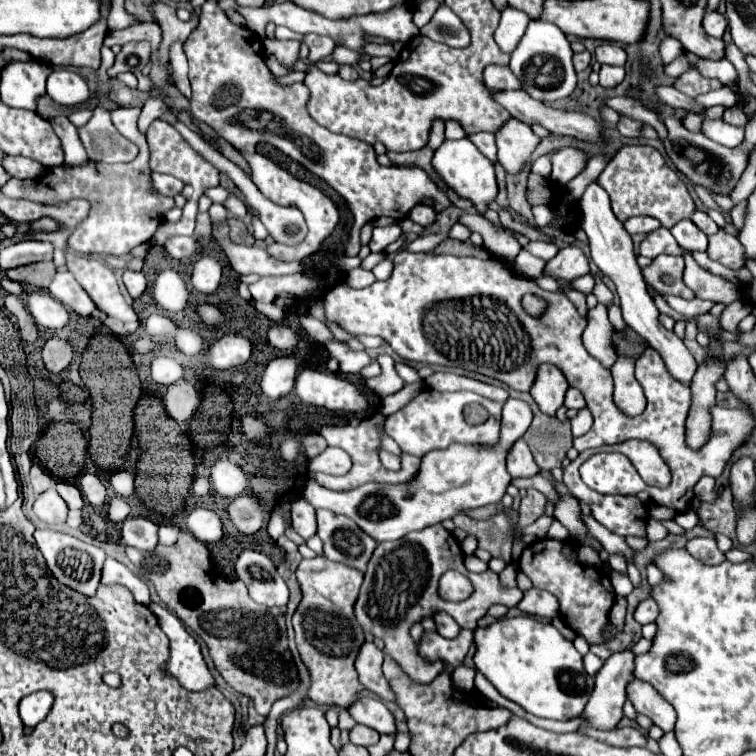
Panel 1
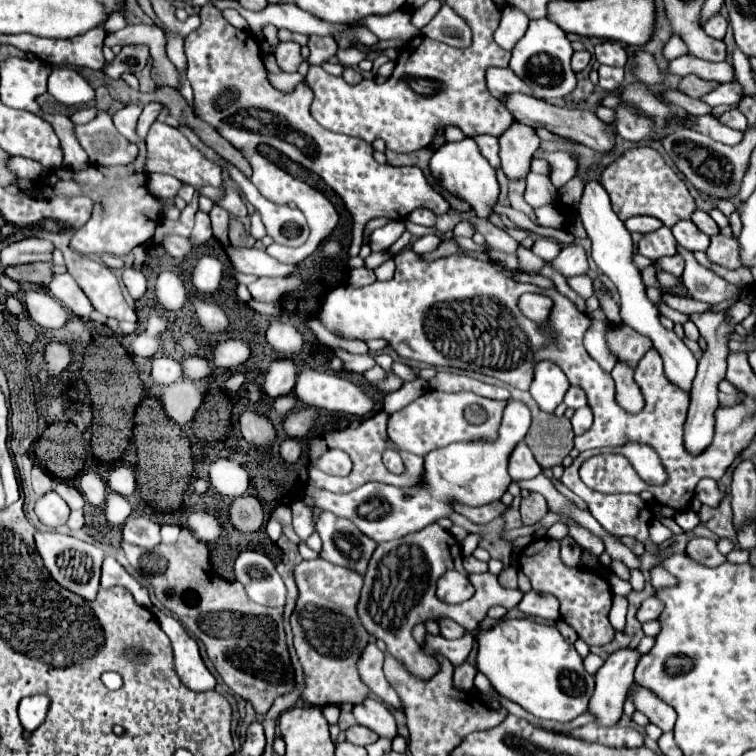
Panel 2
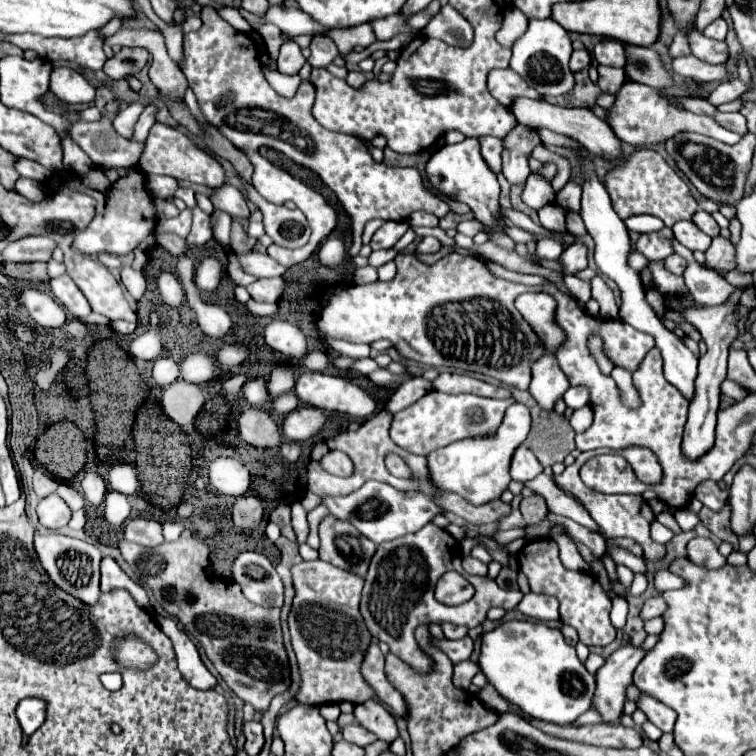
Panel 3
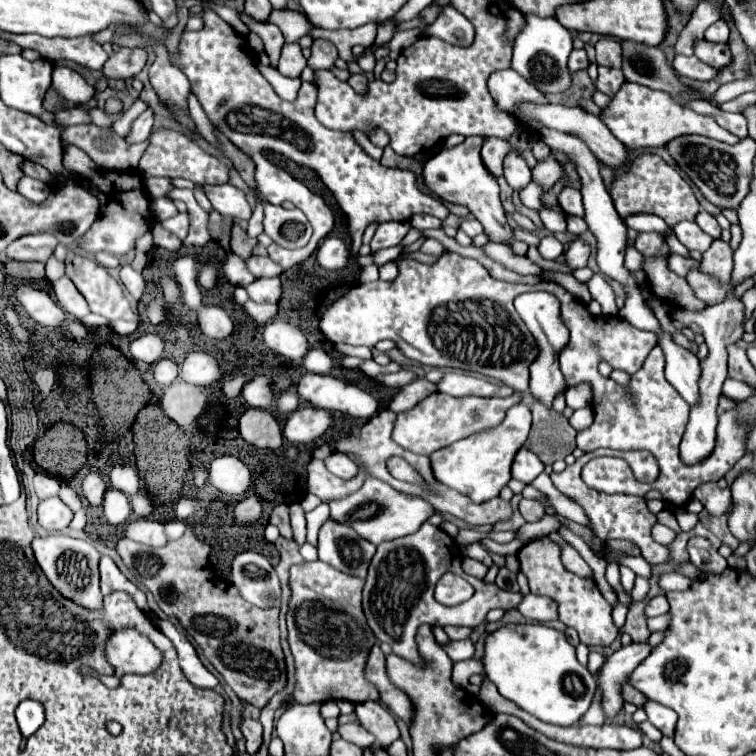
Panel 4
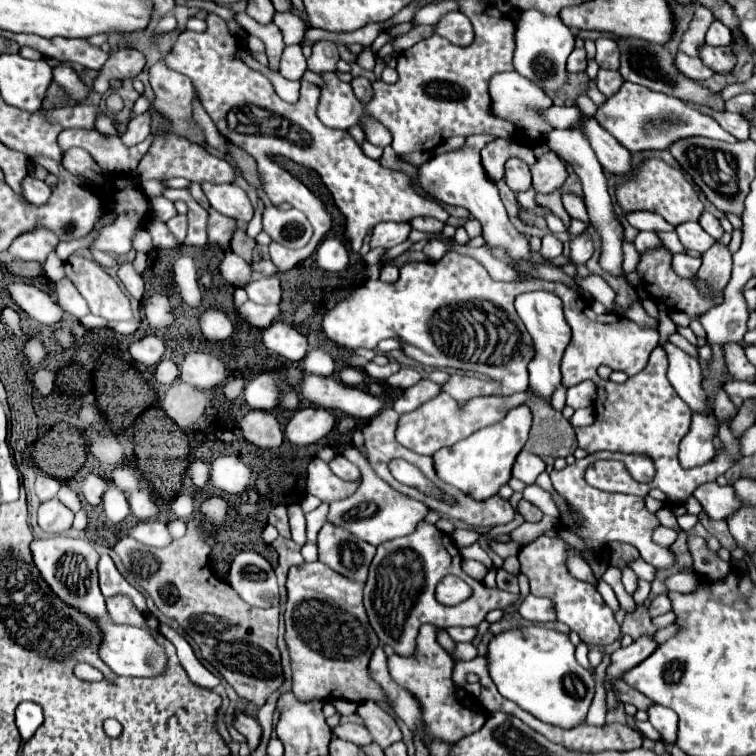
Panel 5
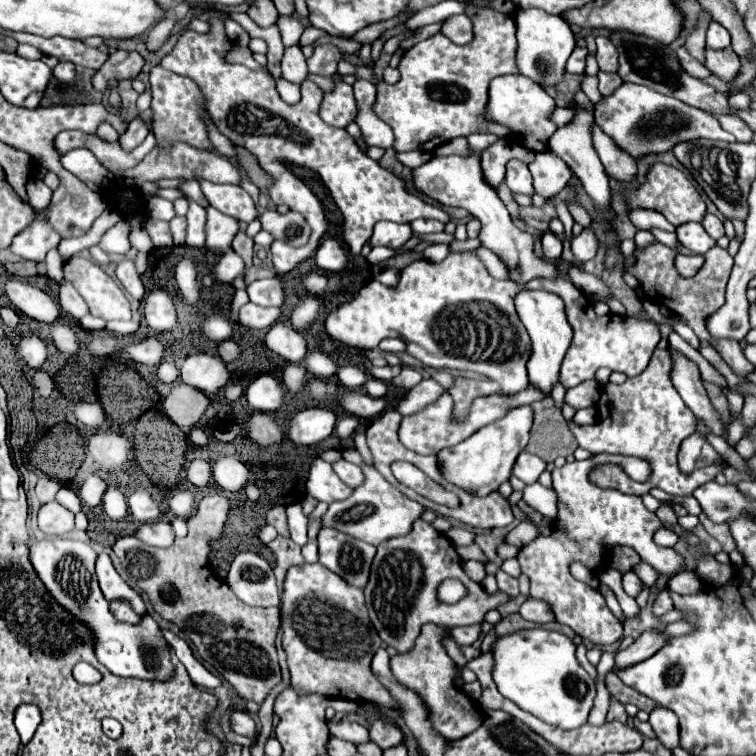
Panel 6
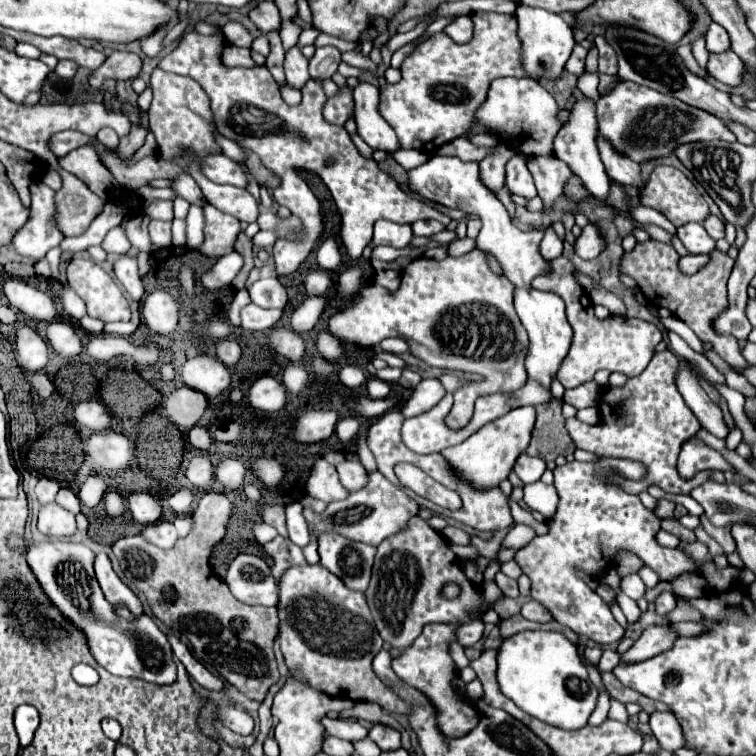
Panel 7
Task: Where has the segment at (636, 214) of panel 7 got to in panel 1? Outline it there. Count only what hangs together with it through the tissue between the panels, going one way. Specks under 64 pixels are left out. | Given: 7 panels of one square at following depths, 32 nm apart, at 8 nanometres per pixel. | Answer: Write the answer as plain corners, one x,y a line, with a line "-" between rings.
634,216
634,218
624,222
624,228
626,228
626,232
630,236
634,236
634,234
648,234
648,232
660,228
660,222
656,218
650,218
650,216

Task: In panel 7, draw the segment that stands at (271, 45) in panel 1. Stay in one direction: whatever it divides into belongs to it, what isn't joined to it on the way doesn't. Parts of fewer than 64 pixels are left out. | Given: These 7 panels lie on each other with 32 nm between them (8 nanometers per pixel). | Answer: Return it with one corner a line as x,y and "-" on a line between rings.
296,46
286,52
284,74
286,74
286,82
292,84
292,86
296,86
296,88
302,88
310,80
308,60
304,58
304,54

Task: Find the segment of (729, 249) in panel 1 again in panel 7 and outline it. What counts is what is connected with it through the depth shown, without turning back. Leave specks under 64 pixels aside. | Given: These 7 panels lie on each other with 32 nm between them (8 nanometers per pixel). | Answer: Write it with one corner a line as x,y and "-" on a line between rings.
648,240
644,244
636,244
636,248
630,254
622,256
620,270
624,274
630,274
638,282
638,286
644,292
644,296
648,298
648,302
658,304
662,308
668,308
674,316
678,316
682,322
686,322
702,342
710,342
712,348
734,370
744,370
750,364
744,360
742,350
738,346
738,340
732,338
732,336
720,336
710,328
710,322
728,304
728,300
726,300
726,282
728,282
728,276
732,272
734,260
718,248
714,248
708,256
710,256
710,260
704,268
700,268
700,272
696,272
694,276
684,276
678,268
680,255
676,250
671,245
662,244
662,242
656,242
656,240

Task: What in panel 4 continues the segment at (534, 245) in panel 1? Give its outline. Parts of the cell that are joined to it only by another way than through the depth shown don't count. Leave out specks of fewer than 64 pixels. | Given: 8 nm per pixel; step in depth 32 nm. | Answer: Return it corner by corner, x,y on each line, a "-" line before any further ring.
544,236
540,240
540,246
538,246
538,252
542,258
548,258
548,260
558,260
562,256
562,244
554,238
554,236

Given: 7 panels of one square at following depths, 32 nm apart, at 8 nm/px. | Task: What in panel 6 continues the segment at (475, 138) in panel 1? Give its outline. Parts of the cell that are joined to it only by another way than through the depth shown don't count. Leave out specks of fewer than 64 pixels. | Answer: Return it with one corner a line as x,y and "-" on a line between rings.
500,138
492,146
482,150
482,172
488,184
496,188
504,180
504,164
510,158
528,158
528,162
532,162
534,154
506,138
504,140

